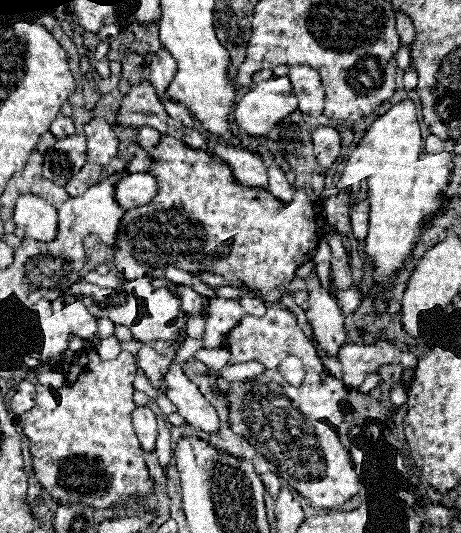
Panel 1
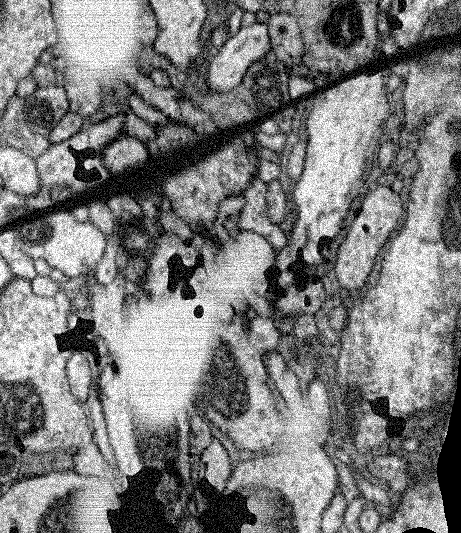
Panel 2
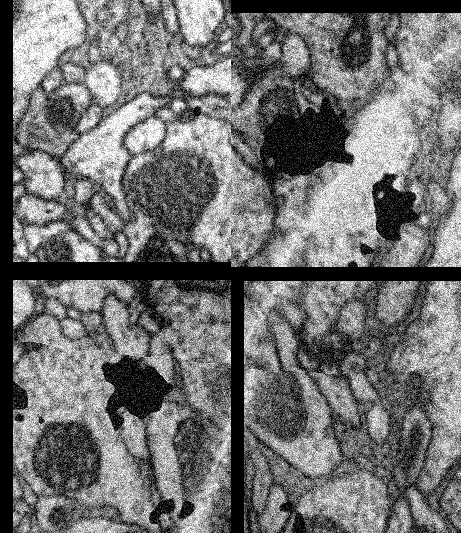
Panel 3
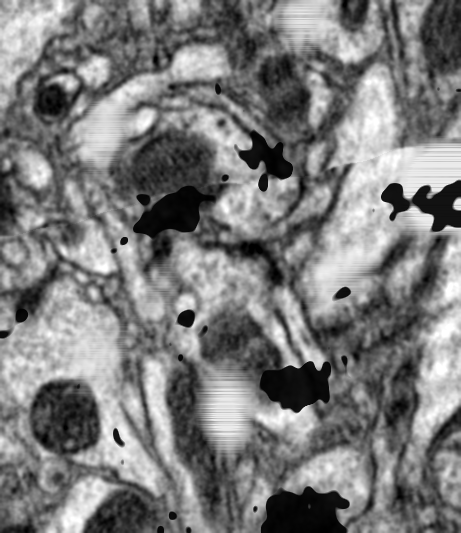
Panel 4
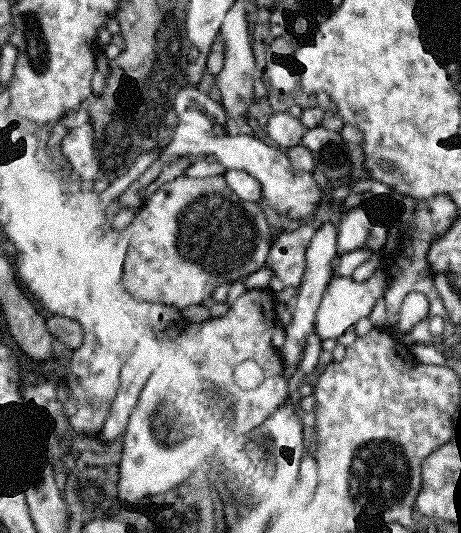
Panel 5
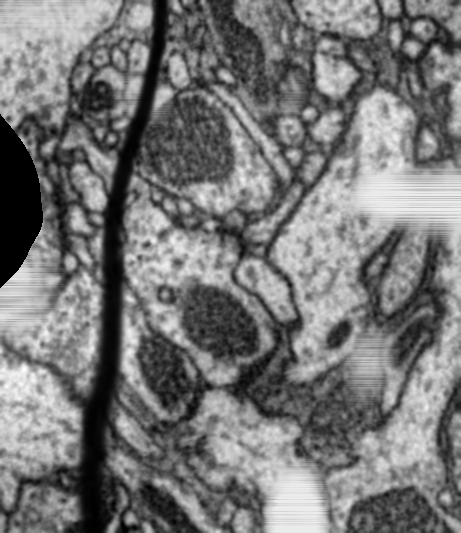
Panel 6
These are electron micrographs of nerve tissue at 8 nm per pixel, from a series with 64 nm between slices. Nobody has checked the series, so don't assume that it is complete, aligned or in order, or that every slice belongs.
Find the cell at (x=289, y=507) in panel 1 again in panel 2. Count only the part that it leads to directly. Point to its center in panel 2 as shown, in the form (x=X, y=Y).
(x=216, y=467)

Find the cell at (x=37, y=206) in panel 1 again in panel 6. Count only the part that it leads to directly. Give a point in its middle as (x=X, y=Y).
(x=84, y=179)

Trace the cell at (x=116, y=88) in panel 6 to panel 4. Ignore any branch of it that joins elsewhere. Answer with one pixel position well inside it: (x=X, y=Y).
(x=55, y=96)

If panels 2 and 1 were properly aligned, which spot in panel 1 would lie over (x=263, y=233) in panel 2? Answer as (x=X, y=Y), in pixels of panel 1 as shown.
(x=331, y=293)

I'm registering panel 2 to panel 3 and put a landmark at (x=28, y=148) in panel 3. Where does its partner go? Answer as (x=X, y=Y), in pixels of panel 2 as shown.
(x=9, y=150)

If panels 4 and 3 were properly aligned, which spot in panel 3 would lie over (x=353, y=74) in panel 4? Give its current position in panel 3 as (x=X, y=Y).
(x=355, y=111)

